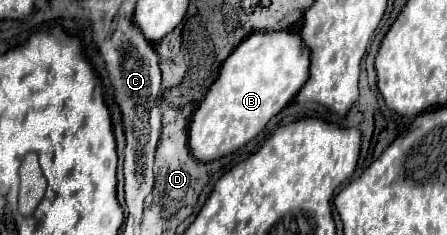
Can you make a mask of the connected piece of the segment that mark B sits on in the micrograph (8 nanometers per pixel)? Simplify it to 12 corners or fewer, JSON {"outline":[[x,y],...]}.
{"outline":[[295,31],[247,35],[189,123],[199,161],[265,129],[303,87]]}

